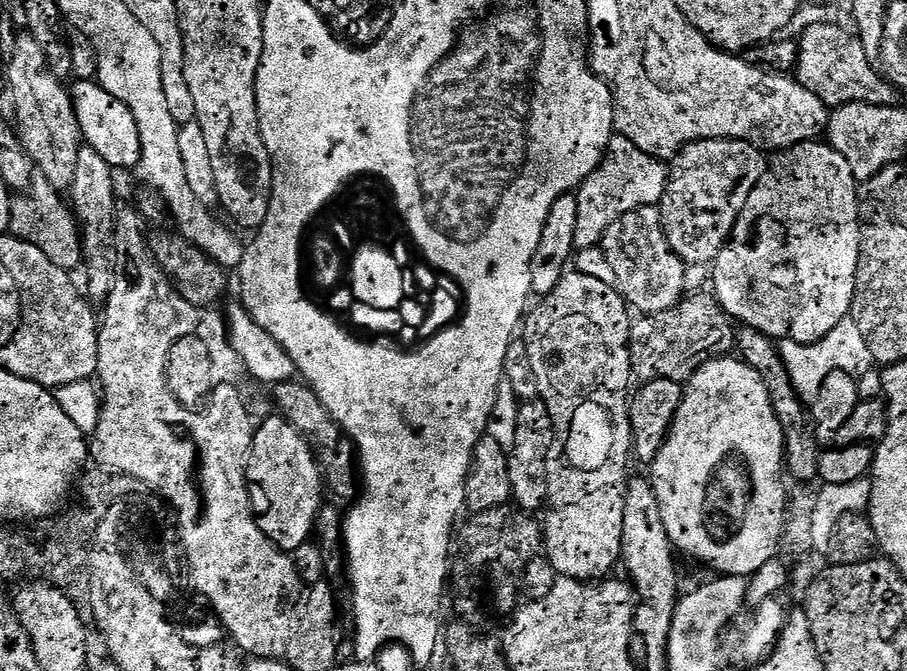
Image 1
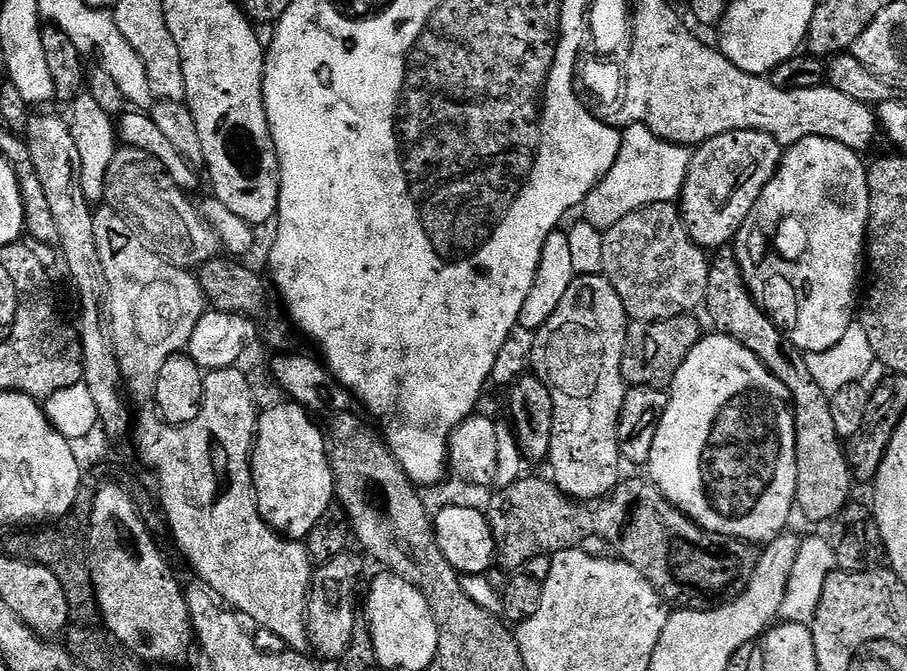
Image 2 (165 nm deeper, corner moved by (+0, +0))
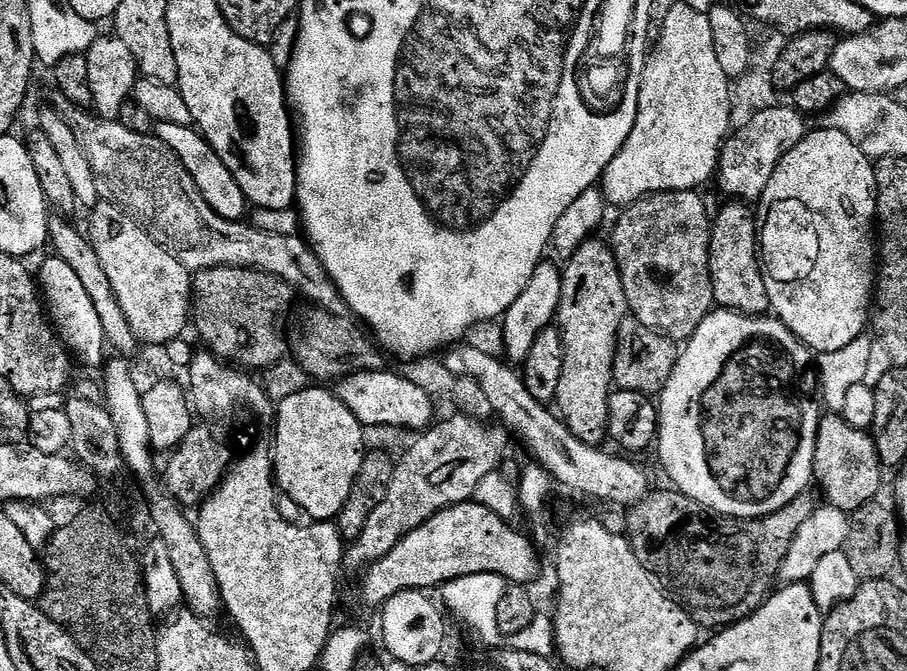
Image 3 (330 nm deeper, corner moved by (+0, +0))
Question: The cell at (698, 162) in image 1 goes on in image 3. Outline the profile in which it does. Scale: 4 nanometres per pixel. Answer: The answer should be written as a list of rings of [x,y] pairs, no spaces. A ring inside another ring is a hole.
[[[777,106],[772,110],[758,113],[750,124],[733,131],[725,139],[725,144],[720,149],[718,174],[728,174],[728,188],[726,189],[726,182],[718,182],[721,193],[732,198],[744,198],[744,195],[755,197],[763,192],[782,157],[790,147],[804,139],[806,122],[803,115],[793,108],[785,108]]]

